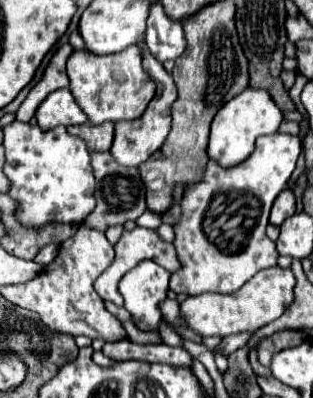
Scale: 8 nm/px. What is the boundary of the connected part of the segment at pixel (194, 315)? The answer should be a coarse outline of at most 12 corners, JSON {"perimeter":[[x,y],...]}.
{"perimeter":[[265,268],[235,294],[199,294],[181,318],[201,336],[253,332],[293,302],[295,276]]}

